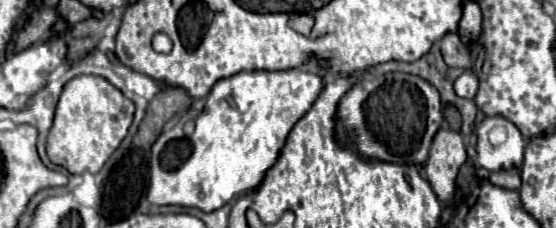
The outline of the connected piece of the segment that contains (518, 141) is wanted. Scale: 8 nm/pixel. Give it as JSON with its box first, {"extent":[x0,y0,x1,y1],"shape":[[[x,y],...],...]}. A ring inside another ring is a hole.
{"extent":[477,115,525,171],"shape":[[[501,115],[485,117],[477,125],[477,165],[481,165],[487,171],[499,171],[499,169],[509,169],[513,165],[521,165],[523,161],[523,149],[525,149],[525,139],[519,133],[517,125],[513,125],[509,119]],[[497,125],[503,125],[507,129],[507,141],[499,147],[493,147],[489,143],[489,131]]]}

